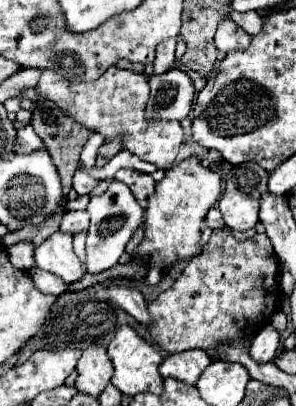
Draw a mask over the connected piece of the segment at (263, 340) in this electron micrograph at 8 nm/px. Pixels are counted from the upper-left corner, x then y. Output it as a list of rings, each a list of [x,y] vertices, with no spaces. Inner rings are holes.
[[[266,324],[262,330],[254,334],[252,344],[250,344],[250,356],[256,362],[270,362],[276,356],[278,342],[280,342],[278,332],[274,330],[272,324]]]

